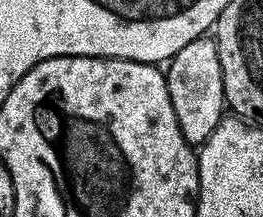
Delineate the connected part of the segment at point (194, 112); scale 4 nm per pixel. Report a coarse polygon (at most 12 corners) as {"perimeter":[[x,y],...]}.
{"perimeter":[[216,39],[187,42],[165,81],[194,146],[227,112]]}

